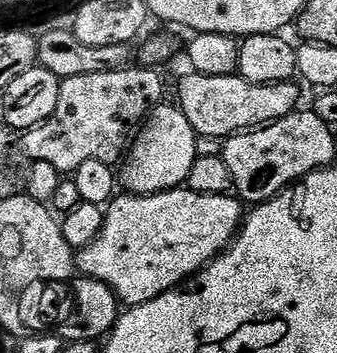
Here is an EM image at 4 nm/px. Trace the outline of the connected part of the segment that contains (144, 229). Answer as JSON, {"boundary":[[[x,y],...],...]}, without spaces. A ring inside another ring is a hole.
{"boundary":[[[188,187],[172,188],[154,196],[121,194],[108,205],[105,225],[97,241],[80,249],[75,264],[84,275],[106,284],[122,305],[146,304],[165,292],[184,285],[186,281],[208,268],[216,256],[233,243],[242,223],[243,204],[236,195],[212,196],[189,191]]]}

